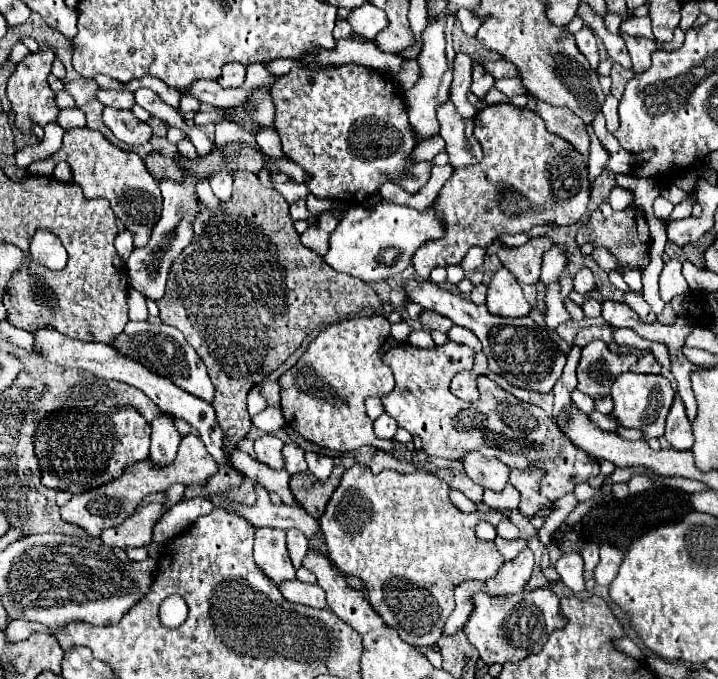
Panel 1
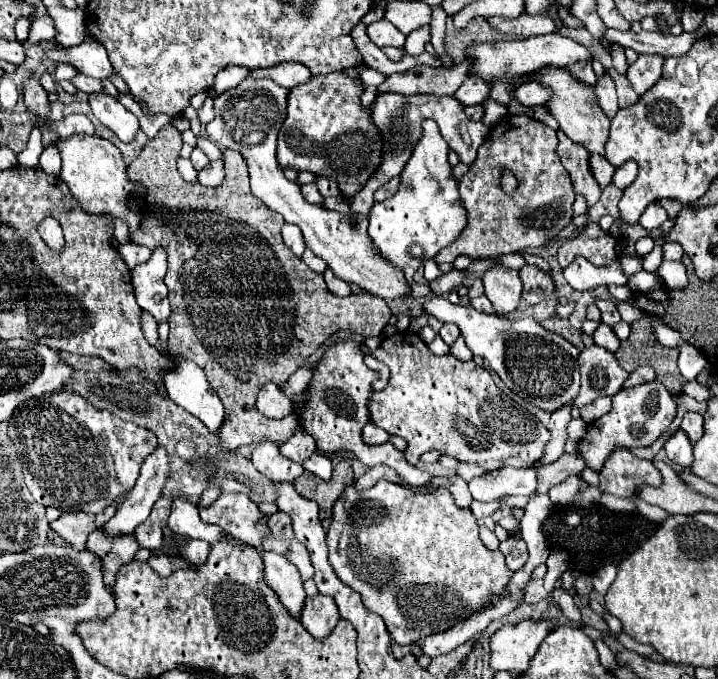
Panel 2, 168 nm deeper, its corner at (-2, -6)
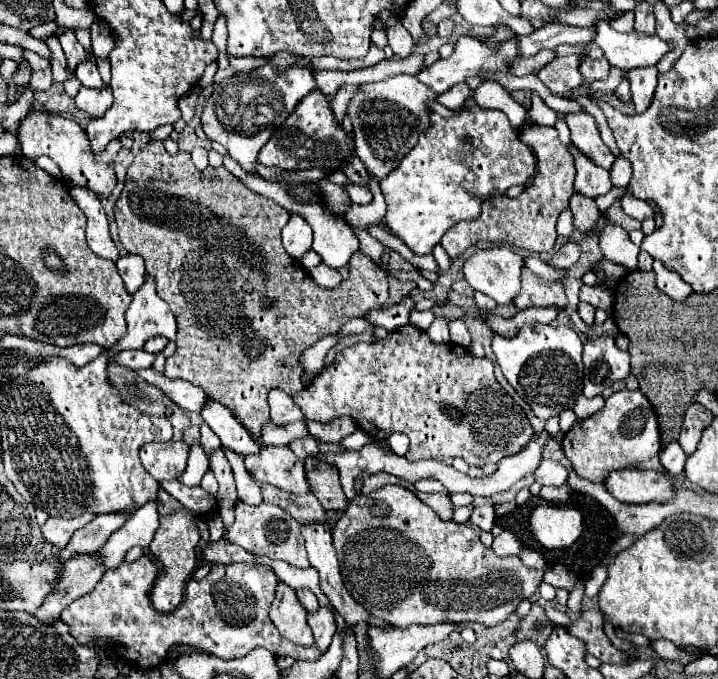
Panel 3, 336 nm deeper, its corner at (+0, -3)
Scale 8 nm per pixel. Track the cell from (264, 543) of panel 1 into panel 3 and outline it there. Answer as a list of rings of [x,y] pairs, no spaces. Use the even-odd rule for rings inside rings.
[[[278,582],[276,598],[270,606],[270,620],[278,632],[300,646],[312,646],[312,630],[306,624],[306,610],[300,604],[296,590],[284,582]]]

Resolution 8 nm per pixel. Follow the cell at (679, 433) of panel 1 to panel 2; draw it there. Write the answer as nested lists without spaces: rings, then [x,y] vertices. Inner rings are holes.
[[[680,429],[676,431],[664,445],[664,451],[668,455],[670,461],[674,461],[676,465],[680,467],[690,467],[692,461],[694,461],[694,455],[692,455],[692,443],[690,439],[686,437],[686,433]]]

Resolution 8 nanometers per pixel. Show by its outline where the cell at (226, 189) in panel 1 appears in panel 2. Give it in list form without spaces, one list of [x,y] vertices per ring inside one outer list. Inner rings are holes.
[[[210,161],[202,171],[198,171],[200,185],[218,187],[220,181],[224,181],[224,163],[222,161]]]

